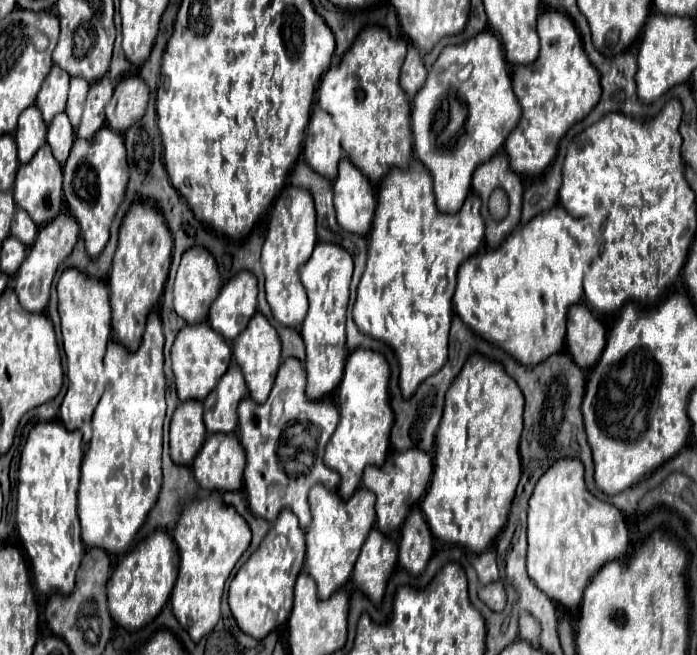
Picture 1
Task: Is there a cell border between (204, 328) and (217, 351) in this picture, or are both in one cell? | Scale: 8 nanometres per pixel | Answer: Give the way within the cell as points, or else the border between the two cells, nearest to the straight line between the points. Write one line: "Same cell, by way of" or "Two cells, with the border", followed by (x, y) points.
Same cell, by way of (211, 340)

